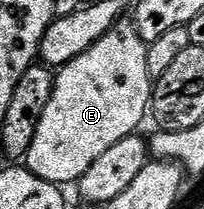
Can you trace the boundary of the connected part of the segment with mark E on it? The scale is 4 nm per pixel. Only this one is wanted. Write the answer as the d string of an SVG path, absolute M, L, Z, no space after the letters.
M122 19L113 26L113 29L107 31L105 35L97 43L91 47L87 47L87 51L83 51L83 55L79 55L75 59L71 59L71 63L60 66L56 70L53 78L53 90L47 99L47 107L43 107L43 115L39 119L39 127L35 127L35 139L31 143L31 151L27 151L24 157L24 164L39 179L47 179L53 185L68 187L69 184L80 182L82 175L87 171L87 167L91 167L91 163L95 163L95 159L99 159L99 155L103 155L109 148L115 147L115 143L119 143L119 139L127 139L134 136L138 132L137 129L141 125L141 120L147 117L151 109L151 98L153 95L154 78L149 76L147 71L147 51L149 46L143 38L135 31L135 27L128 20Z

